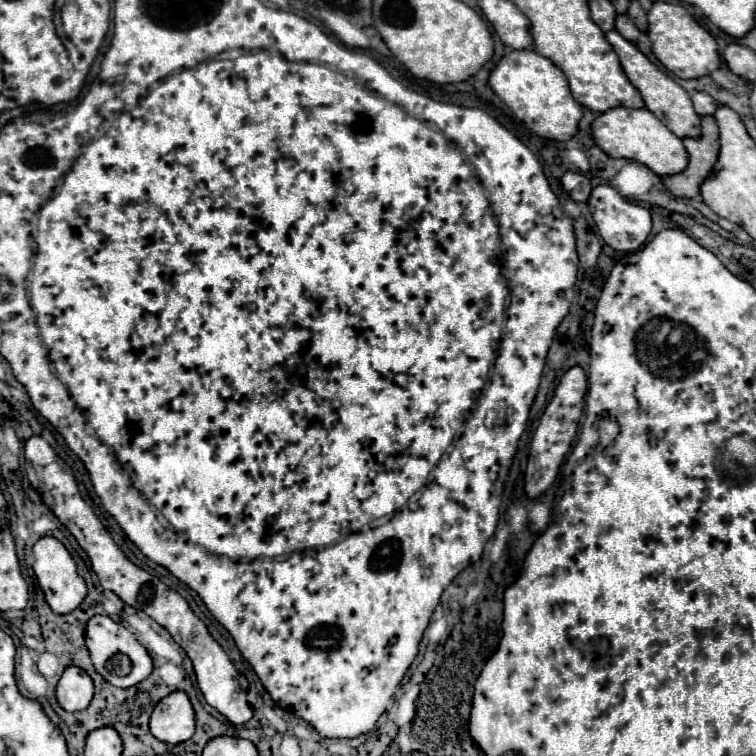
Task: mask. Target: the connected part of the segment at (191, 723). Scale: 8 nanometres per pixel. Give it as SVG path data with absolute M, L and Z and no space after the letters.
M175 691L163 697L151 713L149 729L159 741L169 745L187 741L195 733L195 713L187 693Z

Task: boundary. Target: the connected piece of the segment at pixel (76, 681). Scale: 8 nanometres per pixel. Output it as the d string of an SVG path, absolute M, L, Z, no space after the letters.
M67 667L57 683L57 701L59 705L73 713L83 711L93 697L93 681L91 677L79 667Z

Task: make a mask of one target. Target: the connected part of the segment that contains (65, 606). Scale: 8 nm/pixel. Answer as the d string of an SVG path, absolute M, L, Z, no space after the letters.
M41 537L35 545L33 545L33 555L35 555L35 563L33 563L33 571L37 575L37 583L45 595L45 601L49 603L51 611L57 615L67 615L71 611L75 611L81 601L87 595L87 587L83 577L77 575L77 565L71 559L69 551L63 547L63 543L59 543L55 537Z

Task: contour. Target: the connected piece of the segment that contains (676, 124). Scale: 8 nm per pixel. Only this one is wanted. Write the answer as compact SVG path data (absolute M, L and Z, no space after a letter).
M615 29L605 33L607 41L611 43L611 47L615 49L619 61L621 61L621 67L627 75L627 79L633 83L633 87L641 93L643 101L645 101L645 107L663 123L667 125L677 137L699 137L701 133L701 119L699 115L695 115L695 109L693 109L693 103L687 95L687 91L683 87L679 87L669 75L665 75L659 67L655 67L631 41L627 41L625 37L621 37Z

